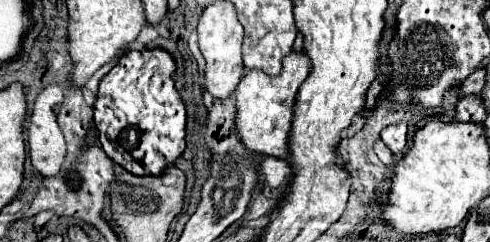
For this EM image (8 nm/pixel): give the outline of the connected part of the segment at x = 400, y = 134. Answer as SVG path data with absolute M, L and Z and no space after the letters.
M392 124L382 132L382 142L396 154L402 156L408 150L408 124Z

